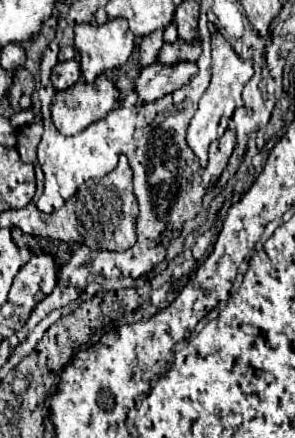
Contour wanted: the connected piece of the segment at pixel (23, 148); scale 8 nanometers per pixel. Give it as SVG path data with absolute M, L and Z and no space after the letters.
M34 123L30 125L28 129L30 133L26 133L24 129L18 131L18 153L22 157L22 161L26 163L34 163L32 159L36 159L36 149L38 149L38 143L42 139L42 123Z

